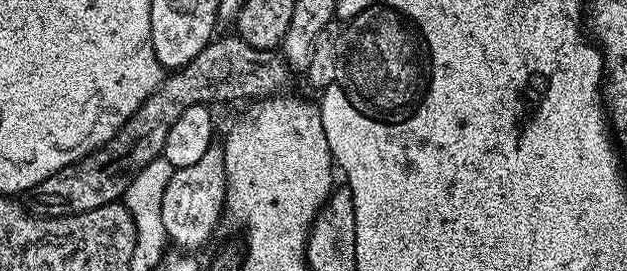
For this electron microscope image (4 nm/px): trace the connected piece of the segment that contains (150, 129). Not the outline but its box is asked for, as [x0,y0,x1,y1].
[28,36,291,218]

